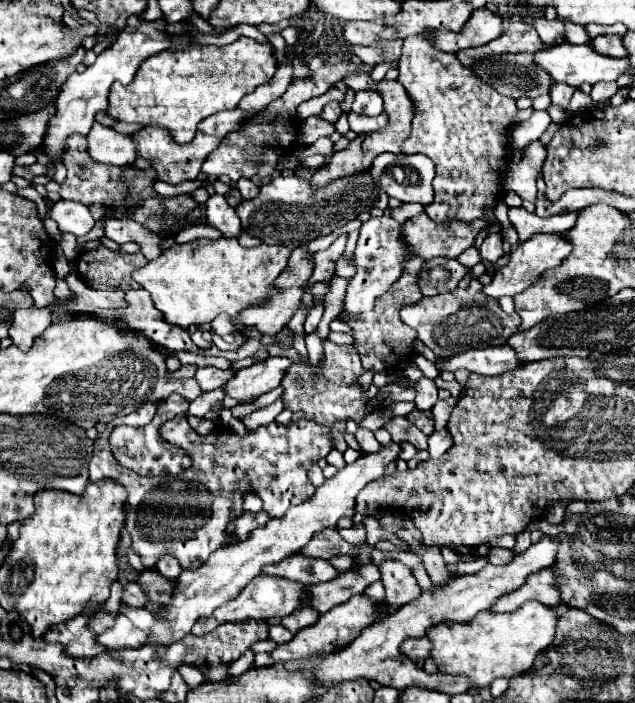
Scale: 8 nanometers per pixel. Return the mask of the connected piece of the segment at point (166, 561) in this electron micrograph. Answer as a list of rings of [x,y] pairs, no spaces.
[[[164,555],[164,557],[156,563],[156,569],[158,569],[162,575],[166,575],[168,579],[176,579],[176,577],[182,573],[182,567],[180,567],[178,559],[172,557],[172,555]]]

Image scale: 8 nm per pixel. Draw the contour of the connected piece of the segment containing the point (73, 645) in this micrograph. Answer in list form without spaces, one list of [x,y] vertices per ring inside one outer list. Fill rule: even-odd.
[[[78,615],[62,625],[48,629],[44,639],[48,643],[60,643],[70,657],[96,657],[104,653],[104,647],[96,643],[96,635],[88,629],[88,615]]]

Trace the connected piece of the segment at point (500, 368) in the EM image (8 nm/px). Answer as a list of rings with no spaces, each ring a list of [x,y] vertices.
[[[506,345],[472,349],[462,355],[456,355],[456,357],[436,361],[438,371],[454,373],[458,369],[468,369],[468,371],[480,373],[480,375],[500,375],[506,371],[512,371],[518,365],[522,365],[522,363],[518,363],[514,351],[510,351],[510,347],[506,347]]]

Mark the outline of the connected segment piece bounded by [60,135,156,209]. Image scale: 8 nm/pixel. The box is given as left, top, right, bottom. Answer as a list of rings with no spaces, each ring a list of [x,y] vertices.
[[[74,135],[70,137],[70,151],[66,151],[66,159],[64,159],[64,167],[68,169],[68,177],[66,181],[60,185],[60,195],[62,199],[70,199],[70,201],[78,201],[82,205],[104,205],[104,207],[134,207],[140,201],[148,199],[150,195],[154,195],[152,191],[152,183],[154,179],[154,171],[146,169],[146,171],[138,171],[134,165],[126,165],[126,167],[116,167],[116,165],[104,165],[104,163],[94,163],[94,159],[90,159],[90,155],[86,155],[86,139],[82,135]]]

